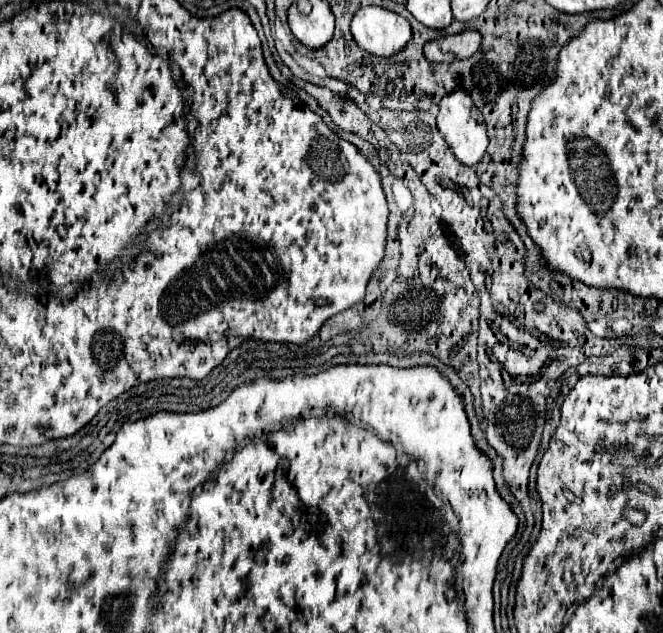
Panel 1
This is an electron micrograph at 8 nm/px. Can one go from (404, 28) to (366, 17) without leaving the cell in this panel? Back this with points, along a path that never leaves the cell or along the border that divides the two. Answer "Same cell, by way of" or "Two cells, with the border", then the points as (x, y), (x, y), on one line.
Same cell, by way of (385, 24)

